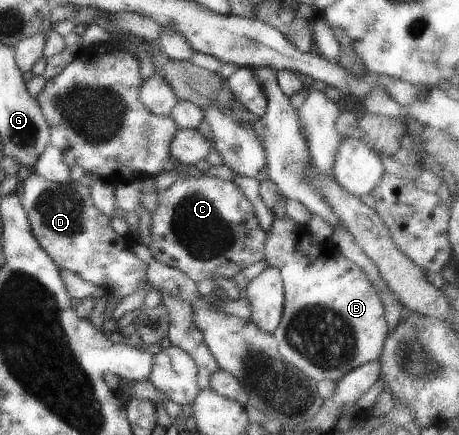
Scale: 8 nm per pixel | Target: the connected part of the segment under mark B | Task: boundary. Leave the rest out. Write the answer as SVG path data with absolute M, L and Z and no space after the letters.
M276 216L271 230L267 233L263 259L269 266L280 271L285 297L282 317L273 334L280 357L299 370L303 376L315 383L320 380L337 382L351 369L379 359L388 333L384 306L361 267L340 252L322 251L312 241L312 237L300 229L306 229L306 227L302 227L300 223L296 223L288 216Z

